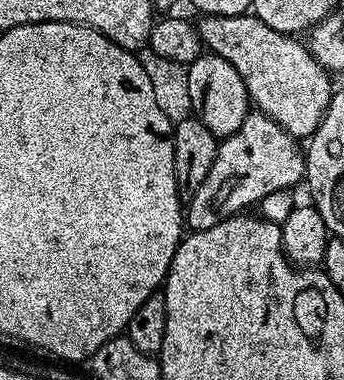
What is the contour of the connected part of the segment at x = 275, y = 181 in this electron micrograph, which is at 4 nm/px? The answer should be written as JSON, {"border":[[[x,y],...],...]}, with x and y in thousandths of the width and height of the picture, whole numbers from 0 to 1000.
{"border":[[[721,297],[701,337],[634,376],[608,463],[541,534],[541,592],[558,608],[619,600],[619,589],[738,545],[782,505],[858,495],[890,455],[892,421],[863,366],[779,303]]]}

